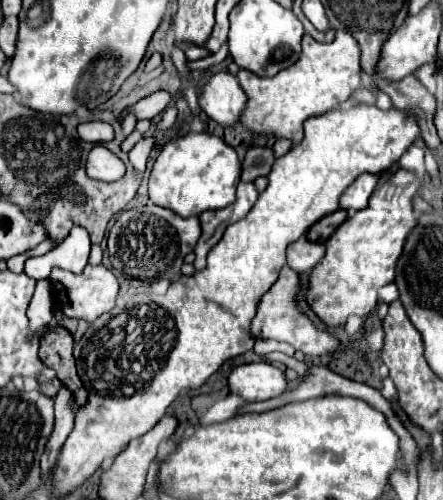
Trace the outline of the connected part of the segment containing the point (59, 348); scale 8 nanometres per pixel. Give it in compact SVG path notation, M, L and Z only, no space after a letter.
M55 326L53 332L49 332L49 336L43 338L41 350L39 350L39 358L43 360L45 366L53 368L59 376L59 380L73 390L73 400L75 406L81 408L87 404L87 390L81 384L79 376L77 376L77 368L75 368L75 358L73 358L73 336L61 328Z

